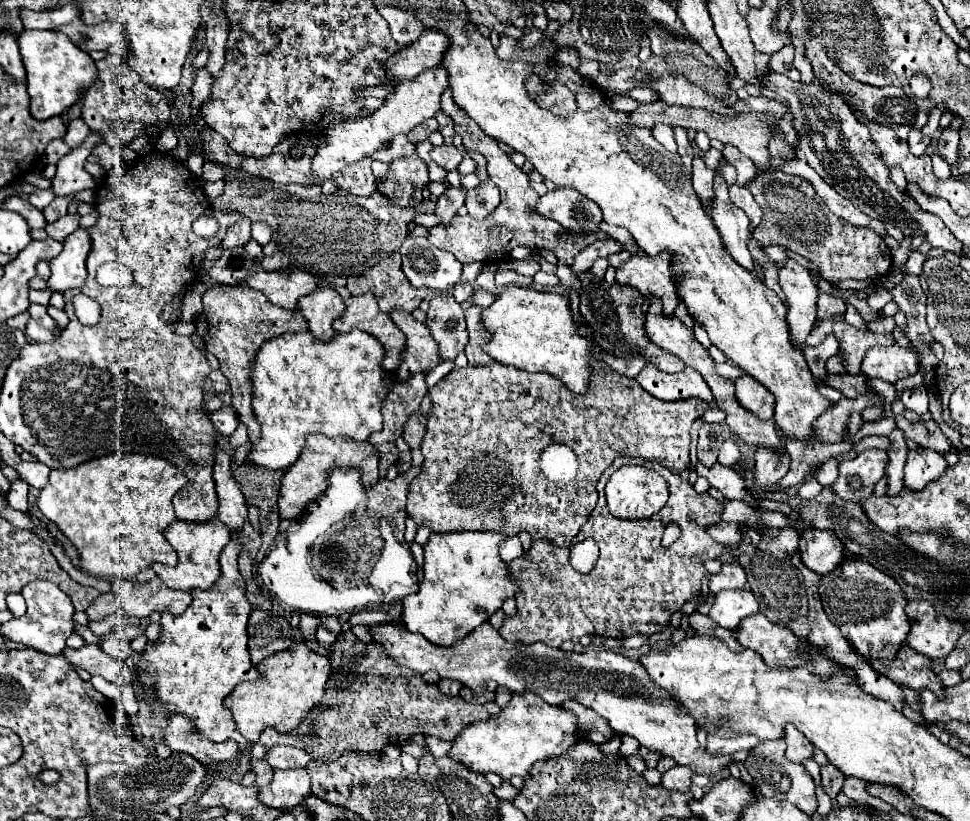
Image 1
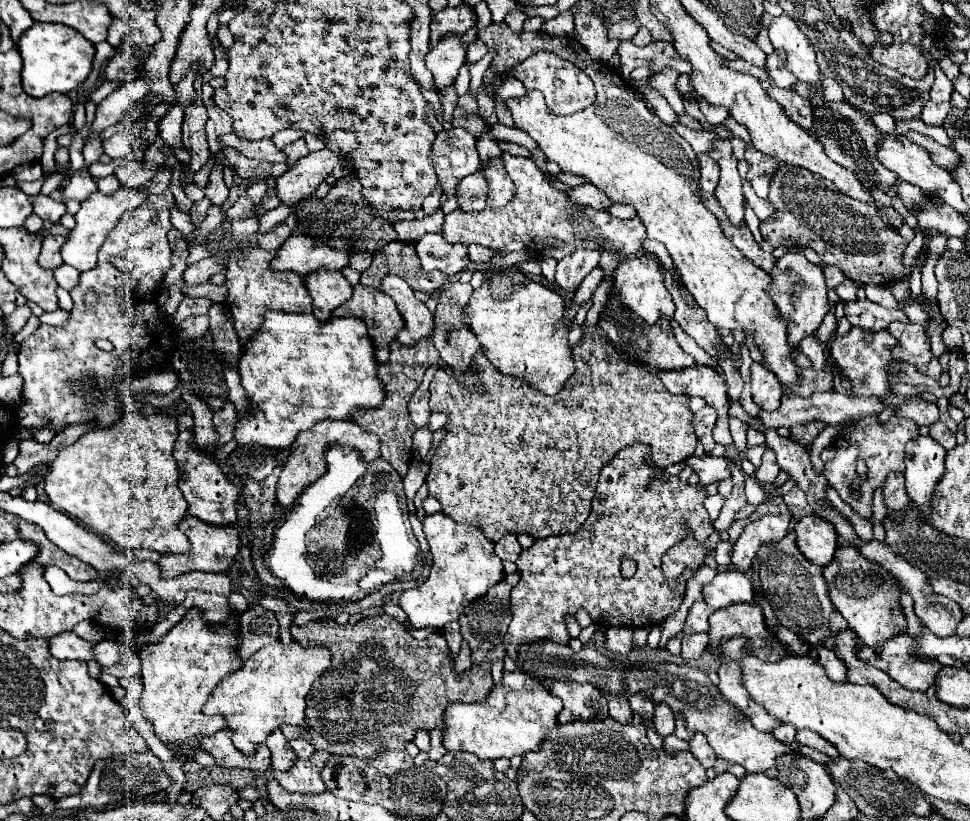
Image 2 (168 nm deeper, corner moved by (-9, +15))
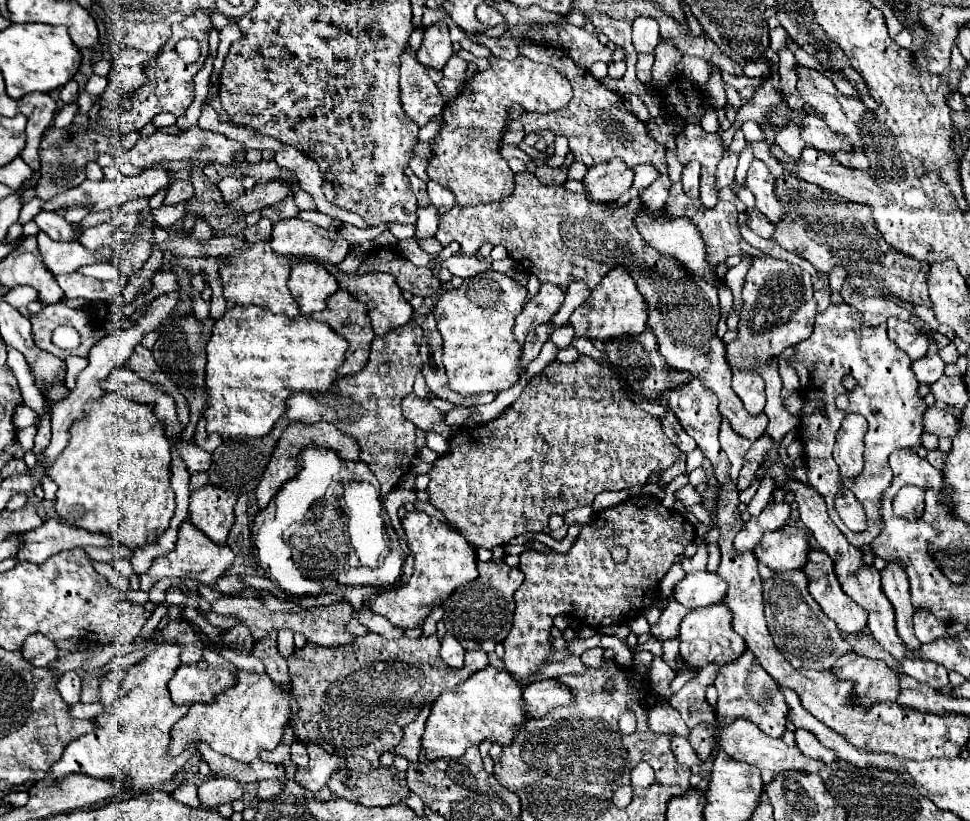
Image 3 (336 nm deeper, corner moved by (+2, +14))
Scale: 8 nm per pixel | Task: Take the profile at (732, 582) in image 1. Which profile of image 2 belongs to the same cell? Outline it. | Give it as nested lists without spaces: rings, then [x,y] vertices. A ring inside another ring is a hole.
[[[782,504],[780,514],[766,514],[766,516],[760,516],[758,520],[750,522],[744,528],[744,532],[740,534],[738,542],[734,544],[732,564],[740,572],[748,572],[752,566],[752,560],[762,544],[772,544],[786,536],[790,518],[792,518],[792,512],[788,510],[788,506]]]

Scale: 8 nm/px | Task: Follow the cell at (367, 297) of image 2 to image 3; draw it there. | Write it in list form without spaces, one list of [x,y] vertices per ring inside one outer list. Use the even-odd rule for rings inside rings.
[[[339,289],[333,297],[327,299],[327,307],[321,313],[315,313],[313,319],[327,321],[339,335],[347,337],[349,349],[345,353],[345,363],[339,369],[339,375],[355,375],[365,369],[369,347],[375,337],[371,329],[371,319],[367,317],[367,305],[355,301],[351,293]]]

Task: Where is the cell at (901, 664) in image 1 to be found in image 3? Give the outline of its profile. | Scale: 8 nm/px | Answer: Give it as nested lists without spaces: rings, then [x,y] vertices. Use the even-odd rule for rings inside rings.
[[[853,651],[835,663],[833,673],[855,681],[855,697],[865,709],[875,701],[895,701],[899,697],[899,677],[905,675],[887,667],[881,659],[861,657]]]

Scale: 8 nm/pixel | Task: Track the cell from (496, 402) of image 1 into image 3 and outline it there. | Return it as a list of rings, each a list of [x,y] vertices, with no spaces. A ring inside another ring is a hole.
[[[579,355],[579,359],[573,361],[573,363],[561,363],[561,361],[549,363],[539,375],[535,375],[535,377],[531,377],[527,381],[527,385],[523,387],[523,393],[519,395],[519,399],[515,403],[511,403],[497,419],[493,419],[489,423],[483,423],[479,427],[461,427],[455,435],[449,437],[449,447],[451,449],[445,455],[439,455],[437,461],[433,463],[433,469],[429,471],[429,479],[431,479],[429,487],[427,487],[429,503],[437,511],[443,513],[445,521],[449,525],[453,525],[459,531],[459,535],[463,535],[475,547],[485,547],[485,549],[493,549],[497,545],[505,545],[505,543],[513,541],[515,537],[519,537],[523,533],[541,533],[549,525],[549,517],[551,515],[565,515],[569,509],[591,505],[595,495],[601,493],[601,491],[621,491],[625,487],[645,485],[647,477],[653,471],[669,469],[681,455],[681,451],[665,435],[661,419],[653,417],[651,413],[647,413],[645,409],[641,409],[639,405],[635,405],[631,401],[629,389],[625,385],[621,385],[621,381],[613,373],[611,365],[599,363],[593,357],[589,357],[589,355]]]

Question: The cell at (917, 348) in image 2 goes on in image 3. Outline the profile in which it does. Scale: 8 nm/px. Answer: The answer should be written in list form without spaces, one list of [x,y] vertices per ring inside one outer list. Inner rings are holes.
[[[899,319],[887,321],[887,335],[891,337],[893,343],[897,343],[911,357],[911,361],[925,357],[929,345],[931,345],[931,339],[923,331],[919,331],[911,323],[899,321]]]

